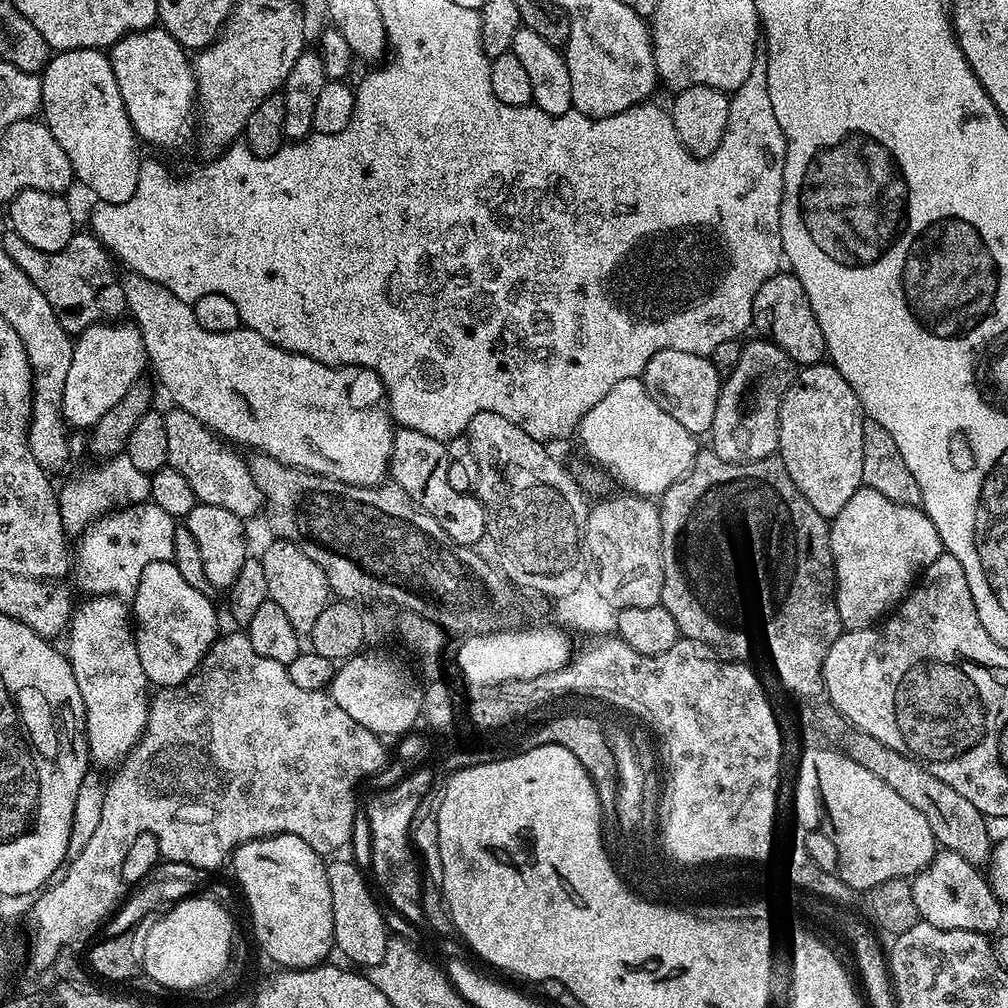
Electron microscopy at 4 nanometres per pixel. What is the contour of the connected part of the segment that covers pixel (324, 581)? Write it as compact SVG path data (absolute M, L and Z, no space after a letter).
M279 538L265 550L264 556L259 557L262 570L266 574L266 586L268 587L268 599L282 606L282 614L290 620L290 626L298 634L311 633L318 614L330 603L330 589L328 579L323 570L314 563L297 544L291 544L288 540Z

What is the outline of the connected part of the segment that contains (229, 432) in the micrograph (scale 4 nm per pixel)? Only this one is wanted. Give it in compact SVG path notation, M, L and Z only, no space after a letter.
M135 270L129 271L127 274L129 276L125 275L122 280L127 311L130 316L132 312L133 317L131 316L131 319L134 321L136 329L142 334L142 346L144 347L147 363L150 365L151 371L152 368L156 371L156 376L160 379L161 386L168 391L168 396L172 399L171 403L175 407L186 410L186 414L194 414L194 418L198 418L198 422L205 424L206 427L212 429L217 436L225 441L233 442L238 446L246 444L250 448L256 448L252 450L274 458L278 463L285 464L291 468L300 468L303 472L313 472L319 476L353 484L359 488L371 488L385 479L392 458L394 421L390 415L384 384L378 378L376 371L372 368L362 368L354 364L337 364L335 366L323 364L309 356L303 356L297 352L274 346L270 342L266 342L266 338L262 338L262 334L243 326L229 332L202 330L202 326L198 326L198 318L194 318L189 301L170 294L168 288L158 286L158 282L150 282L148 278L141 276Z

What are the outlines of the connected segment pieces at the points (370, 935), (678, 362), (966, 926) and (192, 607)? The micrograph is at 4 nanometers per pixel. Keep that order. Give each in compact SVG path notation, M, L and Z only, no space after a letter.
M336 860L327 865L330 902L334 924L334 944L348 961L364 970L371 970L382 960L390 943L384 916L364 881L364 876L348 860Z
M658 350L650 362L646 362L642 379L649 392L659 400L667 412L686 430L694 434L711 433L714 422L714 406L718 406L718 394L722 373L712 364L708 356L686 354L686 350Z
M937 851L935 859L917 872L911 883L923 923L942 930L974 930L985 934L992 934L1000 924L1002 905L992 893L991 884L985 873L977 865L966 862L962 854Z
M171 560L150 562L142 570L136 597L130 601L130 616L134 621L138 662L142 662L149 685L173 688L186 682L200 665L218 635L216 608L208 599L209 593L194 590Z

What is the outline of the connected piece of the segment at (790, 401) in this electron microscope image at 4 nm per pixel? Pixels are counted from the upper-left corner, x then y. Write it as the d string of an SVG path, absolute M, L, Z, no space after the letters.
M830 362L810 364L797 371L796 379L789 384L780 399L780 447L778 458L786 466L794 486L825 518L834 518L854 498L864 484L863 428L866 417L860 399L854 394L850 382Z

